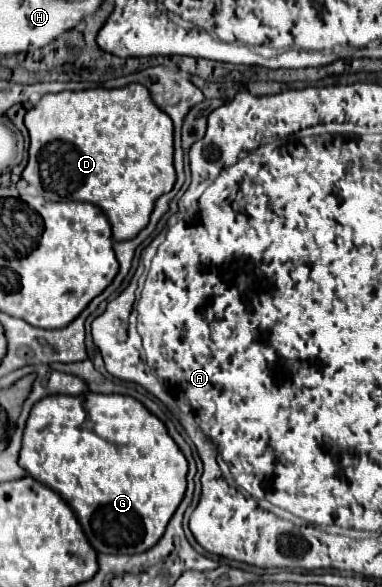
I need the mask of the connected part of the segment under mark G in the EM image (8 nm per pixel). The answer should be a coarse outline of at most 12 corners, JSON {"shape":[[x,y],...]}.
{"shape":[[52,395],[20,467],[98,553],[144,553],[188,461],[128,395]]}

